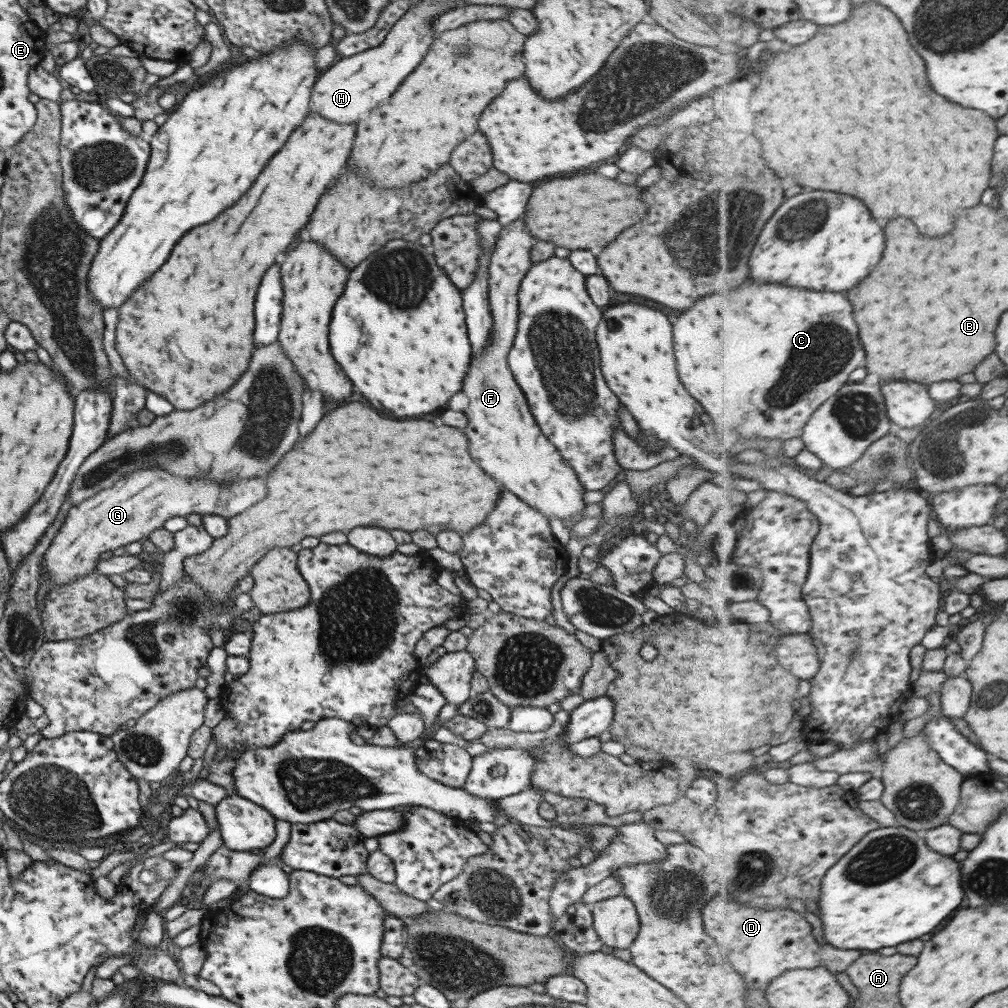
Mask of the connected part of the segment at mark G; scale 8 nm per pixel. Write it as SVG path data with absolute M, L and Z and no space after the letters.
M162 468L130 472L114 486L98 492L68 511L58 535L50 543L41 562L52 576L50 591L96 572L95 564L102 552L114 551L126 544L147 539L174 516L185 518L188 514L214 514L228 520L258 504L264 494L266 486L260 478L216 484L210 480L179 479Z

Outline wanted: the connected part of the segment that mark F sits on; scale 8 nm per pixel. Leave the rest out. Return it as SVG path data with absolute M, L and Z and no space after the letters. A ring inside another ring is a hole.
M515 220L512 224L503 226L498 242L494 246L494 253L492 253L489 264L488 279L489 305L493 318L492 332L487 351L483 355L478 355L478 358L472 358L470 370L466 371L466 378L464 378L462 392L468 396L468 408L464 410L464 414L468 416L468 426L466 426L464 432L466 432L468 440L470 440L468 450L470 450L472 460L486 474L500 480L503 489L512 492L522 502L526 502L526 504L540 511L540 514L546 516L546 518L558 519L563 522L575 517L584 518L582 511L586 504L583 496L586 490L582 487L582 483L578 481L572 467L562 459L558 449L540 430L526 402L526 397L508 366L508 353L512 348L519 321L518 290L521 280L533 265L530 252L534 244L536 244L536 240L528 234L528 230L524 228L524 222Z

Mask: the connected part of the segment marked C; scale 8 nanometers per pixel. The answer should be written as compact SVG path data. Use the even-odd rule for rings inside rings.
M754 280L732 292L704 296L688 312L682 312L674 322L674 352L686 390L704 406L716 424L732 424L730 428L722 428L726 430L722 436L732 441L739 451L744 444L760 445L762 439L802 438L813 414L851 382L850 374L866 366L868 360L854 318L854 304L842 292L762 284Z

